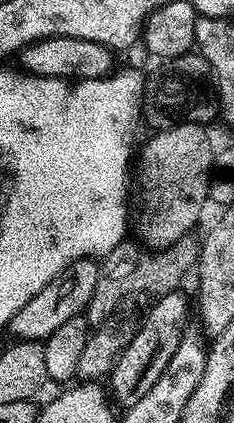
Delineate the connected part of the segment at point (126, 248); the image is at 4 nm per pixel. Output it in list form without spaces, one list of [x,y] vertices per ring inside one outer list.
[[[125,240],[119,242],[110,253],[104,255],[99,263],[100,275],[94,288],[92,303],[88,305],[86,314],[89,319],[104,320],[116,310],[116,301],[132,294],[135,290],[153,290],[156,296],[175,291],[183,280],[184,273],[194,266],[194,250],[188,244],[180,244],[166,250],[149,250],[139,241]]]

